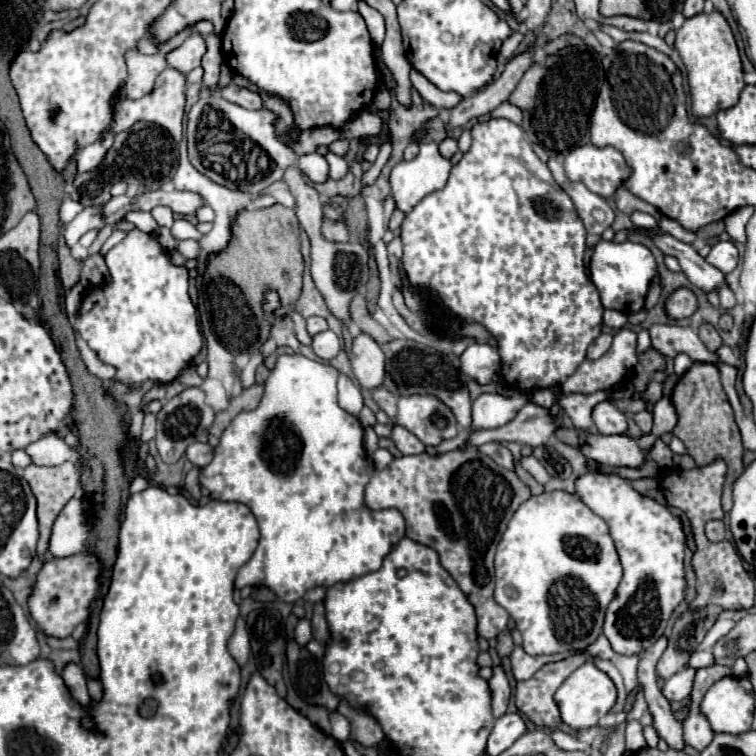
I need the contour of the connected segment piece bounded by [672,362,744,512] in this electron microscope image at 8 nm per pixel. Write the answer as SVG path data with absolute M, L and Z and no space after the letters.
M696 362L676 384L672 402L674 402L678 416L680 416L678 426L674 428L672 434L684 442L684 446L686 446L688 454L694 458L696 466L708 466L708 464L716 462L718 458L726 462L728 472L726 472L726 482L724 482L724 492L722 492L722 508L724 508L724 512L730 512L732 484L744 470L744 464L742 464L744 446L742 446L740 430L734 422L732 406L730 406L728 396L722 388L720 370L714 364Z

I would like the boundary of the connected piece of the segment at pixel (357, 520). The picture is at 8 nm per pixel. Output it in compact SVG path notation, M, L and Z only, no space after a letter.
M282 354L278 356L276 366L270 370L266 382L264 382L264 394L262 400L258 404L256 410L250 412L240 412L230 426L222 432L218 446L214 448L214 458L208 466L204 466L200 470L200 484L204 484L204 488L208 488L210 498L214 500L222 500L222 502L242 502L246 504L252 514L258 520L260 526L260 542L256 552L252 554L252 558L238 570L236 576L236 588L244 588L244 586L266 586L270 588L278 600L282 602L296 602L298 598L304 596L306 590L314 588L314 586L332 586L334 582L346 582L350 578L360 578L362 574L370 574L374 570L378 570L378 566L382 566L382 558L386 558L386 554L394 548L394 542L400 542L400 538L404 538L404 518L398 510L366 510L366 506L362 506L362 498L364 498L364 488L372 478L374 466L372 460L368 458L366 450L364 450L364 428L358 422L356 416L348 414L346 410L342 410L338 406L336 400L336 380L338 380L338 370L326 364L320 364L316 360L310 360L302 354Z

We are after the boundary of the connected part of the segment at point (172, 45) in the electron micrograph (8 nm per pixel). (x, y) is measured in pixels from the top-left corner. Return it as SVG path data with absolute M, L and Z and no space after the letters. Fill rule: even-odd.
M176 34L170 42L162 44L158 48L158 54L154 56L144 56L138 50L126 52L126 66L128 66L126 94L128 98L140 98L152 90L154 78L168 66L166 54L176 50L184 40L186 40L186 34Z

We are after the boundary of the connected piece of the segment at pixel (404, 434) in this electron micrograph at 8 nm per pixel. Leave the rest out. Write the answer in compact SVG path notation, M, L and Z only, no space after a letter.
M394 426L392 430L392 440L396 444L396 448L402 452L402 454L422 454L426 450L426 446L414 436L410 434L406 428L402 426Z

